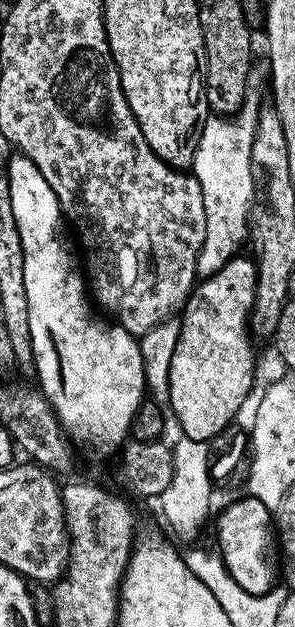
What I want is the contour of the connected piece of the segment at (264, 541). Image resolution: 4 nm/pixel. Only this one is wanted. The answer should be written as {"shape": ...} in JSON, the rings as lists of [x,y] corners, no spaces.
{"shape":[[[244,494],[241,500],[228,504],[216,520],[216,544],[225,568],[240,586],[252,595],[264,596],[278,584],[278,536],[274,531],[273,513],[258,498]]]}

